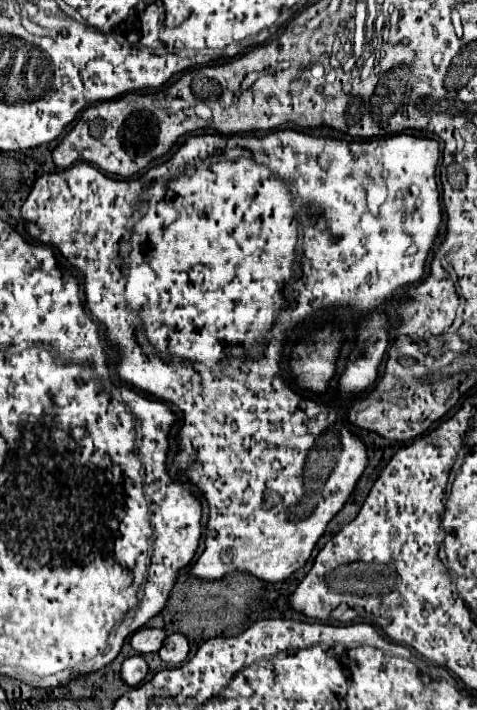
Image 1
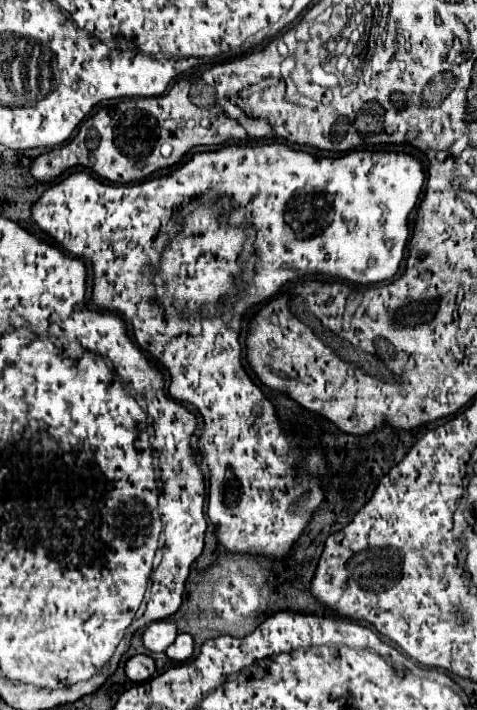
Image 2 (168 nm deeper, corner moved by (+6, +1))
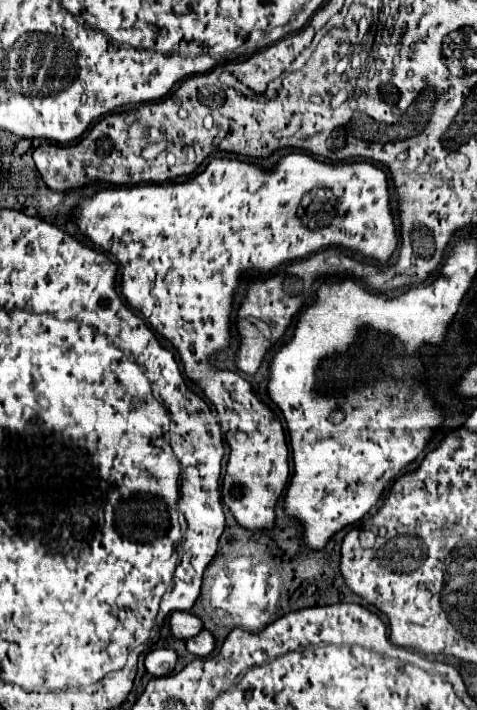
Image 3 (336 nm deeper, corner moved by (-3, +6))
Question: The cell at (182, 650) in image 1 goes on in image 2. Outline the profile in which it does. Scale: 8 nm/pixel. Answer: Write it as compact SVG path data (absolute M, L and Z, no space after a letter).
M179 634L177 640L165 650L165 654L175 662L185 662L193 656L193 638L191 634Z

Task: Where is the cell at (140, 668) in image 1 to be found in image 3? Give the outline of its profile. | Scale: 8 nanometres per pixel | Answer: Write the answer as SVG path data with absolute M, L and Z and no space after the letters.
M154 649L146 655L144 665L146 665L146 671L154 677L168 675L176 665L176 651L172 651L172 649Z

